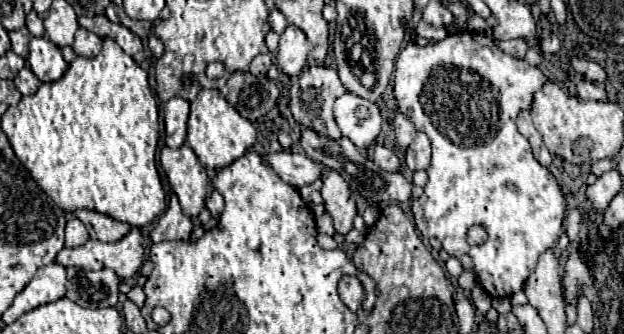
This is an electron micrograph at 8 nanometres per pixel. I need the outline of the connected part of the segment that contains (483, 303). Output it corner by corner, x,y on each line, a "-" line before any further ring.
476,286
476,288
472,288
472,292
470,292
470,300
472,300
472,304
474,304
474,308
480,312
480,316
486,316
488,314
488,310
490,310
490,296
488,296
488,292
484,292
480,286

